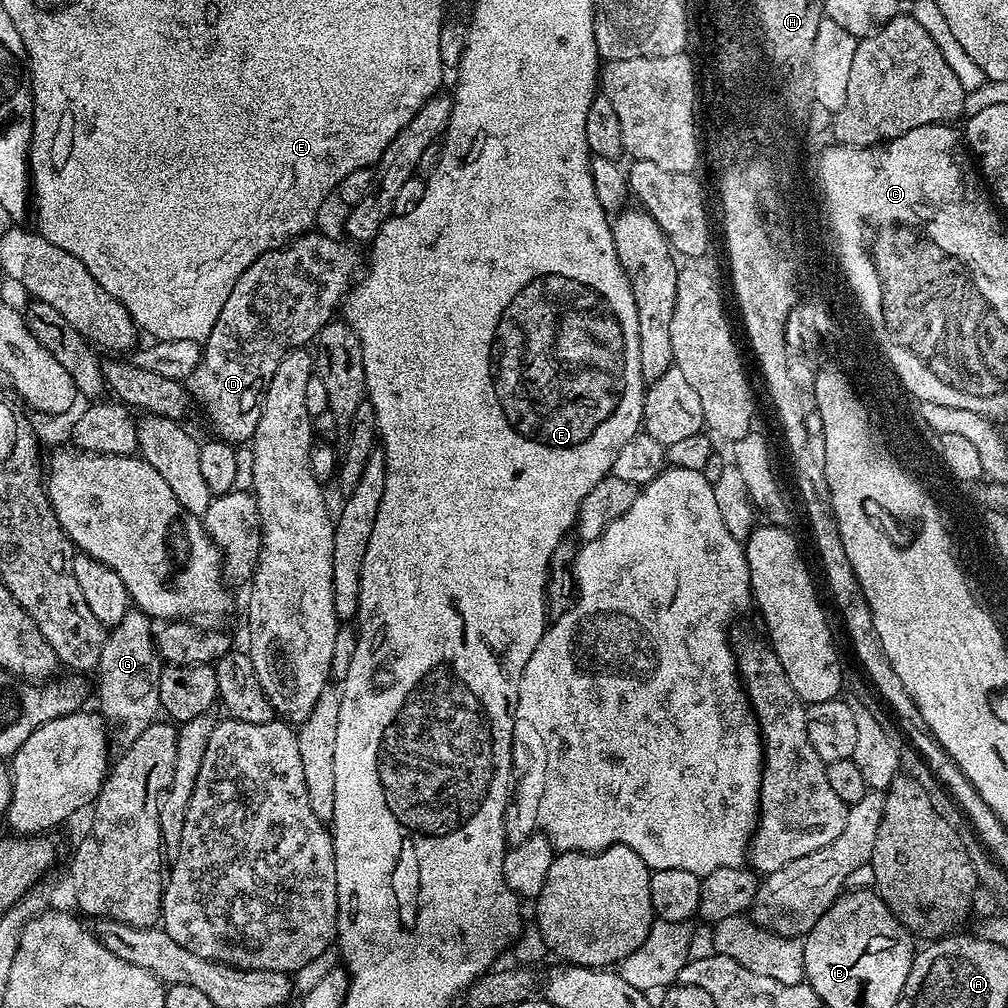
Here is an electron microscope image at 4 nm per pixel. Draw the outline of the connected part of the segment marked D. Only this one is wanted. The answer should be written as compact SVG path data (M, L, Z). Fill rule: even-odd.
M309 230L303 236L289 240L283 248L275 248L262 254L234 282L214 330L203 340L200 361L196 369L188 375L186 387L189 397L204 411L208 424L219 439L233 446L251 441L260 417L260 402L278 362L293 348L308 346L315 341L322 325L329 323L337 315L342 301L348 295L350 285L357 279L362 268L362 256L356 253L357 245L347 239L335 240L323 236L317 230Z

